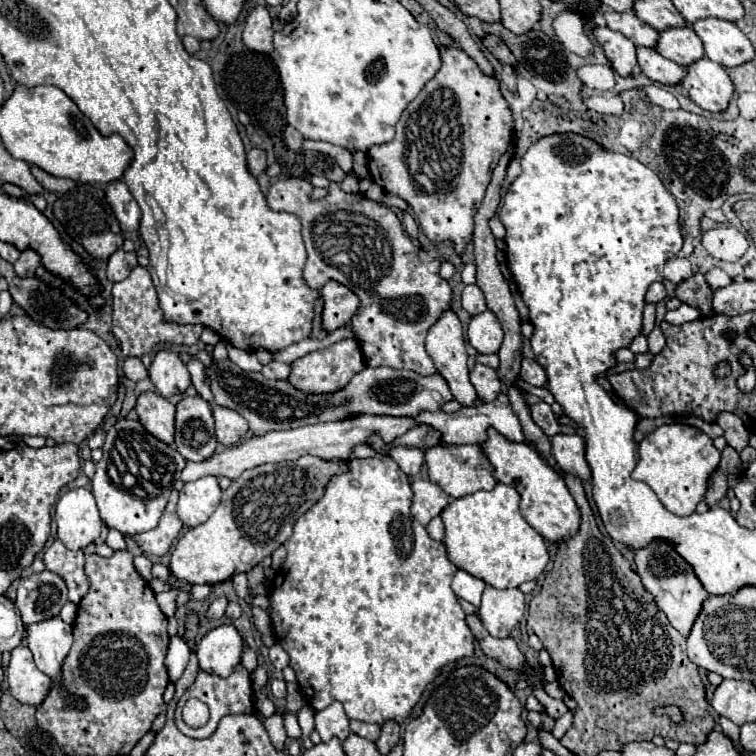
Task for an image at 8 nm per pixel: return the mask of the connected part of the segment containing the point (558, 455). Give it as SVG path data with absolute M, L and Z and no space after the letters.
M555 434L553 456L563 472L571 472L581 480L591 478L591 470L585 460L585 440L579 434Z

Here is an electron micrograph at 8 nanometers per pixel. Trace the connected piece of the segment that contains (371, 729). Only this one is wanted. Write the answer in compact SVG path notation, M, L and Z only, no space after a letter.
M353 720L351 722L351 732L361 736L361 738L369 738L369 740L377 740L379 738L379 732L381 732L381 726L379 724L367 724L367 722L357 722Z

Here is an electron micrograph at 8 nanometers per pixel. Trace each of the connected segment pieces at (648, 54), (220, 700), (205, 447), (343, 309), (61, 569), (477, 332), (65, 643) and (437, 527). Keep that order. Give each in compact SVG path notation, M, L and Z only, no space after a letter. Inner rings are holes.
M637 48L637 66L639 70L653 82L661 82L665 86L675 86L683 78L683 68L667 58L663 58L655 48Z
M239 664L229 678L211 678L209 674L199 674L199 676L195 678L195 682L185 690L185 694L181 696L181 700L177 702L175 724L177 724L177 728L179 728L185 736L189 736L189 738L209 738L209 736L215 732L215 728L217 728L217 724L219 724L219 718L223 718L223 716L227 716L227 714L241 714L241 712L253 712L253 690L251 690L249 672ZM189 698L197 698L197 700L205 702L207 708L209 708L209 712L211 712L209 722L207 722L205 726L201 726L201 728L189 728L189 726L183 722L183 718L181 718L181 708L183 708L183 704L185 704Z
M185 396L177 402L175 446L185 460L207 460L217 446L213 414L201 396Z
M329 280L321 288L321 298L325 300L325 310L323 310L323 328L327 332L333 332L335 328L341 328L351 322L353 314L359 308L359 298L355 292L351 292L347 286Z
M55 540L43 554L43 562L49 572L55 572L61 576L69 588L69 602L79 604L81 598L89 590L89 578L85 576L83 564L85 564L85 554L81 550L73 552L63 546L61 540Z
M487 310L471 318L467 328L469 344L481 354L495 354L503 342L503 330L497 316Z
M61 618L43 620L43 624L31 624L27 634L29 650L33 652L37 668L51 678L53 686L59 686L61 692L65 692L61 686L61 664L73 644L71 626Z
M435 516L429 524L427 524L427 532L429 532L429 536L433 538L433 540L443 540L443 536L445 536L445 528L443 528L443 522L441 522L441 516Z

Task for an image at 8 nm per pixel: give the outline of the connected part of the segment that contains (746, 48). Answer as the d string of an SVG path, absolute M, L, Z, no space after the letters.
M703 18L693 22L693 30L703 42L705 56L725 68L745 64L755 56L751 42L733 22Z

